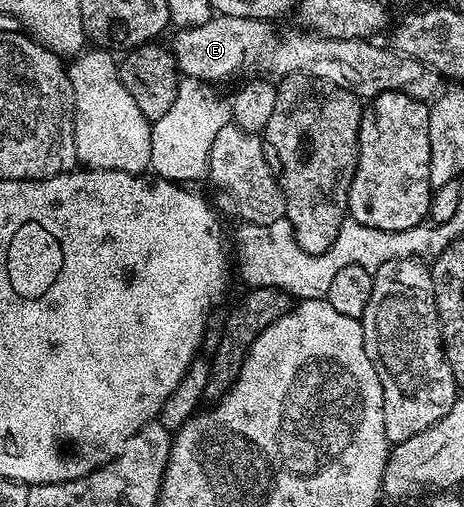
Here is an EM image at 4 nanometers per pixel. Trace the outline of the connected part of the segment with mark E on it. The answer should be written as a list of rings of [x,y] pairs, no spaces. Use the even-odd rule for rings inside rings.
[[[213,16],[205,24],[184,26],[176,29],[175,39],[169,42],[171,55],[175,57],[180,75],[195,77],[199,81],[218,84],[222,78],[243,70],[246,66],[261,66],[268,75],[304,74],[337,84],[353,92],[360,100],[376,98],[381,92],[405,92],[431,100],[440,93],[441,75],[433,67],[386,45],[374,46],[374,41],[354,38],[337,40],[322,38],[302,28],[295,30],[274,30],[270,21],[262,18],[241,16]]]

